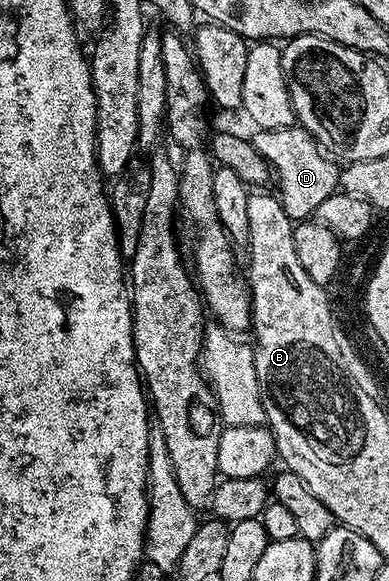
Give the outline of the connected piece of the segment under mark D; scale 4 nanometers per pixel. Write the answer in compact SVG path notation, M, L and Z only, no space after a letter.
M300 124L284 126L278 130L258 129L256 133L257 135L252 135L252 144L269 159L275 171L275 193L283 204L283 212L287 212L287 216L294 220L312 219L319 204L323 204L327 196L338 193L341 180L338 163L332 157L329 159L327 155L321 154L325 152L317 139L307 133Z

